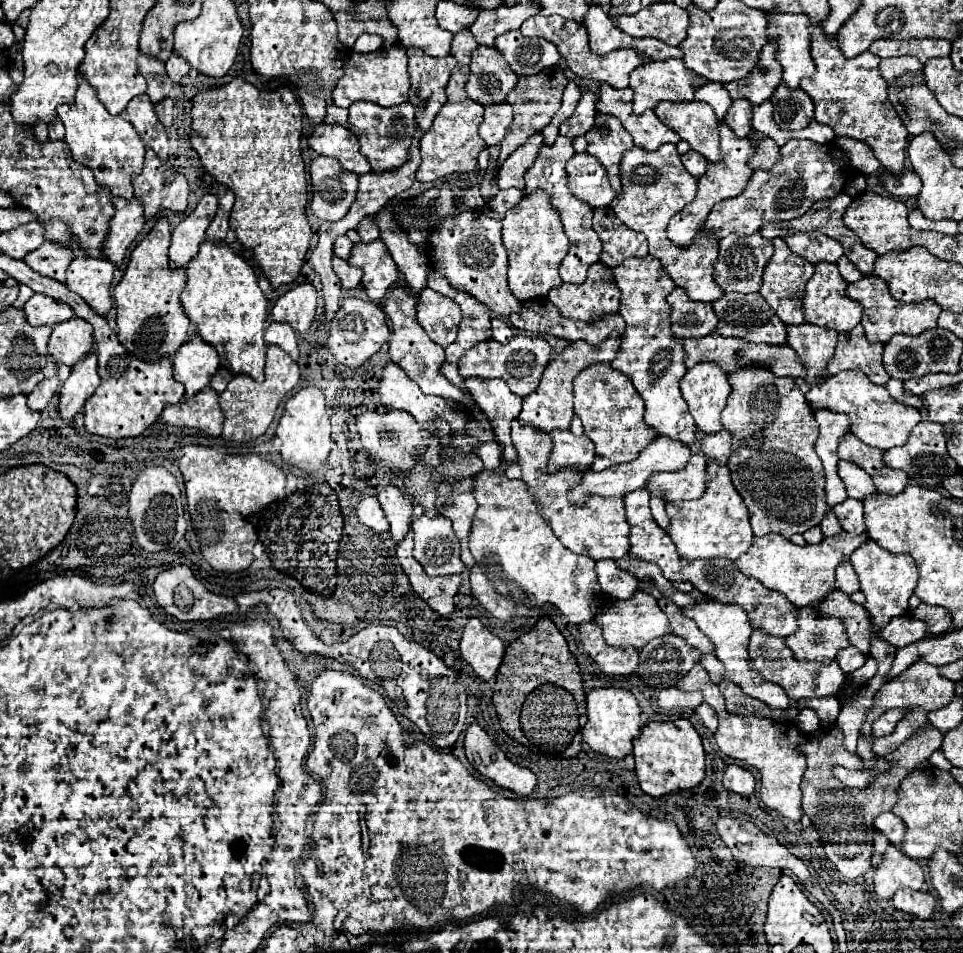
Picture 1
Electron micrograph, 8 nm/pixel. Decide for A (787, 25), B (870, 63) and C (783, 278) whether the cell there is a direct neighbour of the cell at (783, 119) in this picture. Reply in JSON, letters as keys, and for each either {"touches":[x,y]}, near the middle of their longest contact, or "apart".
{"A":{"touches":[788,87]},"B":{"touches":[810,98]},"C":"apart"}

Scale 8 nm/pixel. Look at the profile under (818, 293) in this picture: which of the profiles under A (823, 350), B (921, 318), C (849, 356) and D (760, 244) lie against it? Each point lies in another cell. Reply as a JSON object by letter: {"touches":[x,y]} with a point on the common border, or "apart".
{"A":{"touches":[822,326]},"B":{"touches":[856,300]},"C":{"touches":[848,330]},"D":"apart"}

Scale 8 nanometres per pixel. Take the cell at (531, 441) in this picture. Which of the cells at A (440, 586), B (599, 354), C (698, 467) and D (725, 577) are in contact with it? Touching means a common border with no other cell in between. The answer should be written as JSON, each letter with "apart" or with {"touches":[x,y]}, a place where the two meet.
{"A":"apart","B":{"touches":[533,426]},"C":"apart","D":{"touches":[627,523]}}

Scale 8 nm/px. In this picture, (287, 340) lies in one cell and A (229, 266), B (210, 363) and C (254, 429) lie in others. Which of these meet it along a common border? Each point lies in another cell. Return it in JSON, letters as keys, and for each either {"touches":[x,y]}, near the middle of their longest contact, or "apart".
{"A":{"touches":[264,331]},"B":"apart","C":{"touches":[283,351]}}

